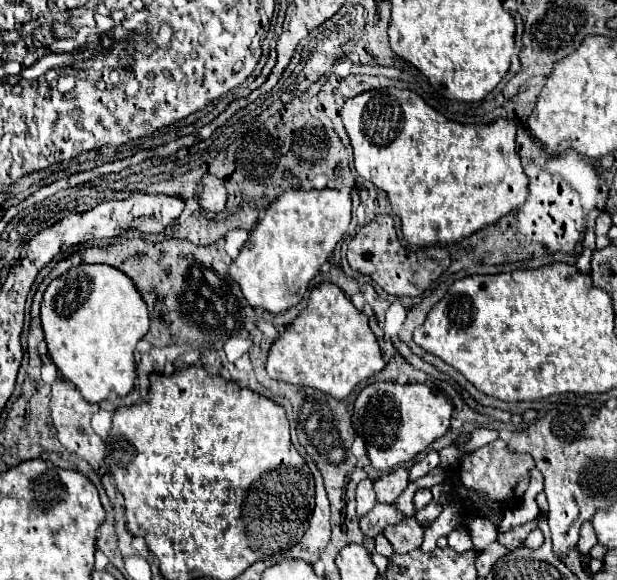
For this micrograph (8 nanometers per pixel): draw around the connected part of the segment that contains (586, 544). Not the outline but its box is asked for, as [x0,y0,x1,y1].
[577,521,597,555]

